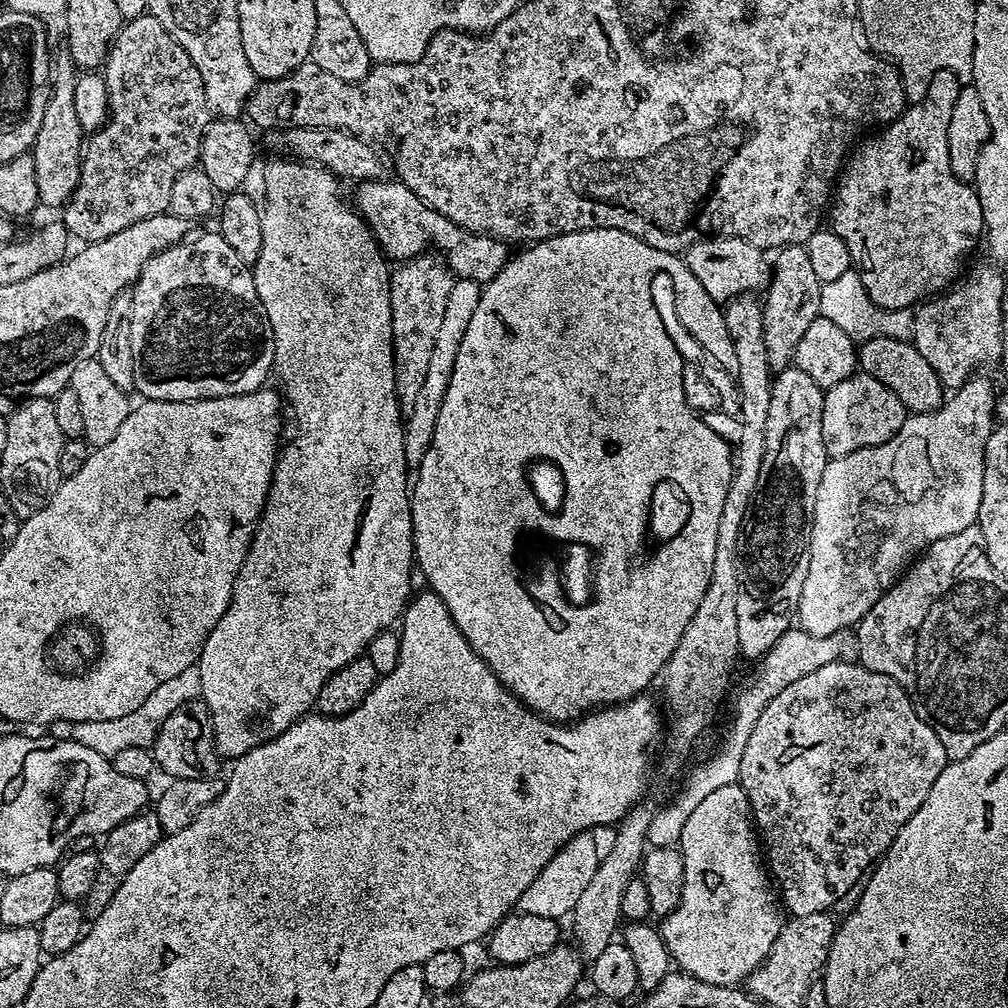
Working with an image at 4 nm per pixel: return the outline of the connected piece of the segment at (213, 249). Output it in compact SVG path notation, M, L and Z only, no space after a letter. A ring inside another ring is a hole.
M212 230L197 240L185 239L172 248L156 253L146 262L136 280L132 292L134 314L130 317L130 347L134 354L135 391L145 400L169 400L170 402L186 402L187 400L213 400L214 398L230 398L256 392L269 383L276 363L276 347L274 346L274 330L270 330L270 318L258 298L256 283L252 277L252 268L234 254L230 245L222 239L219 231Z

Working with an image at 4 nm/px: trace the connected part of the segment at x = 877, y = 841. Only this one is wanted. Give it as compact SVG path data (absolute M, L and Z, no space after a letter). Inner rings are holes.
M843 659L832 661L829 665L822 666L820 670L799 678L798 682L791 683L786 690L774 697L762 710L761 717L755 723L742 753L738 783L746 790L748 805L752 807L754 827L766 849L766 867L771 879L778 885L779 899L787 911L788 908L792 911L789 913L793 917L832 910L838 898L842 897L850 886L865 879L869 869L892 845L901 826L911 818L914 810L918 810L918 806L922 806L922 802L926 802L926 794L930 794L930 786L934 786L938 774L942 774L944 767L950 763L942 742L938 742L938 734L934 734L934 730L926 726L922 718L918 718L918 710L914 710L906 690L902 690L902 686L898 686L894 678L886 674L878 674L859 662L844 663Z

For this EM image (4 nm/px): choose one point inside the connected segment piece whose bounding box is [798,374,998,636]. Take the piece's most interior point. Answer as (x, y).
(877, 509)

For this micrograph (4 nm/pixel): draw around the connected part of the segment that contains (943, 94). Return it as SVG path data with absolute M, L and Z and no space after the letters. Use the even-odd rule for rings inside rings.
M943 68L934 73L930 78L930 86L926 90L926 98L909 103L897 120L892 121L887 126L881 127L879 131L872 134L877 134L877 136L869 135L847 157L846 163L843 165L842 171L834 185L834 199L830 204L830 216L832 212L832 221L830 221L831 230L834 234L838 234L838 238L842 238L846 242L846 246L850 246L852 263L855 271L859 272L862 278L862 286L869 298L880 308L903 308L908 310L913 306L919 305L921 301L931 297L933 294L943 293L961 275L960 267L963 266L964 259L975 250L976 243L979 240L981 243L982 237L985 235L982 202L978 198L975 187L971 183L960 180L954 174L954 170L950 170L948 127L950 126L950 113L954 111L954 105L958 102L958 94L961 87L962 81L950 69Z

